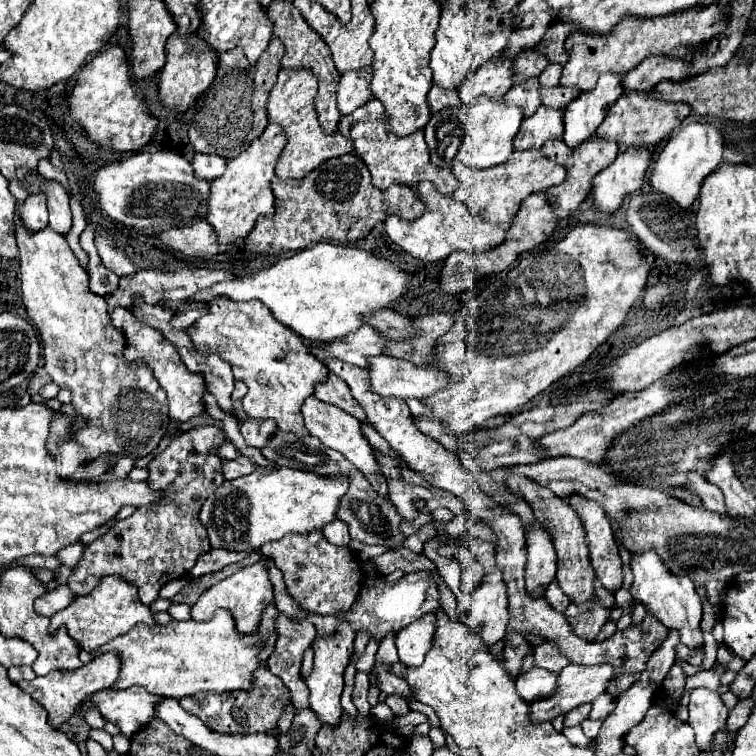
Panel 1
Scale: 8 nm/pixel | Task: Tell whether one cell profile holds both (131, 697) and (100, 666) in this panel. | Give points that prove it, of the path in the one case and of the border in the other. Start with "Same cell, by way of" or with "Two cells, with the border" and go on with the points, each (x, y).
Two cells, with the border (77, 715), (77, 711), (81, 709), (83, 703), (91, 695), (93, 695), (94, 692), (102, 691), (104, 688), (114, 687)

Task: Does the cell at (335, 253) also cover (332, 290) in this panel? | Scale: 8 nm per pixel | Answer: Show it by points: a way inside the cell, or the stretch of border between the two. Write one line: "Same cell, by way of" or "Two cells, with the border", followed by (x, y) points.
Same cell, by way of (328, 271)

